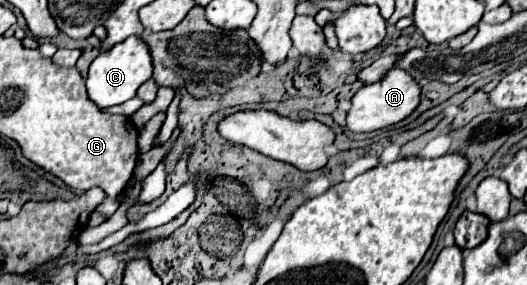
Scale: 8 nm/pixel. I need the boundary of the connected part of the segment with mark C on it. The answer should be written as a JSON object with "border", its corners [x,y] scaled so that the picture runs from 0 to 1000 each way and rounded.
{"border":[[[247,126],[235,147],[224,147],[209,175],[197,175],[186,189],[186,204],[171,225],[163,309],[175,358],[182,358],[186,379],[205,379],[216,365],[231,365],[258,337],[258,316],[288,274],[288,189],[285,161],[269,140],[269,126]]]}

